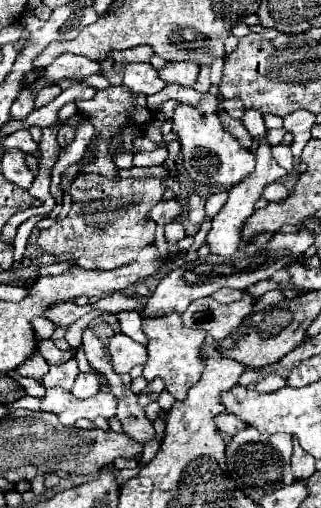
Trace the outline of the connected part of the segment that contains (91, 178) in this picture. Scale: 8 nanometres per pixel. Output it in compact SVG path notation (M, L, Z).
M86 174L86 176L76 176L74 182L68 188L70 196L72 196L72 208L70 214L56 222L52 228L48 230L40 230L38 238L36 238L36 246L42 248L44 252L52 254L54 258L60 256L76 256L78 266L88 268L88 270L112 270L112 268L120 268L124 264L130 264L132 260L136 260L136 256L140 254L140 250L148 244L154 244L154 232L156 232L156 224L152 220L148 220L148 212L152 210L152 206L156 206L164 194L164 186L160 184L160 178L106 178L100 174Z

